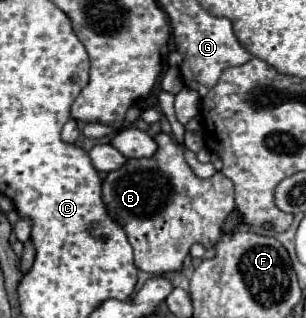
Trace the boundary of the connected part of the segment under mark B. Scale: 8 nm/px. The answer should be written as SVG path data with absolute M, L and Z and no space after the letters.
M166 133L156 135L156 143L160 145L158 153L150 159L130 159L122 169L106 175L102 185L102 197L110 217L120 223L128 235L128 241L134 249L136 267L146 273L168 273L182 267L184 257L188 255L194 243L202 243L206 249L214 247L222 235L224 219L236 209L234 205L234 183L220 175L212 175L210 179L198 179L188 163L184 161L184 151L178 143L174 143Z

